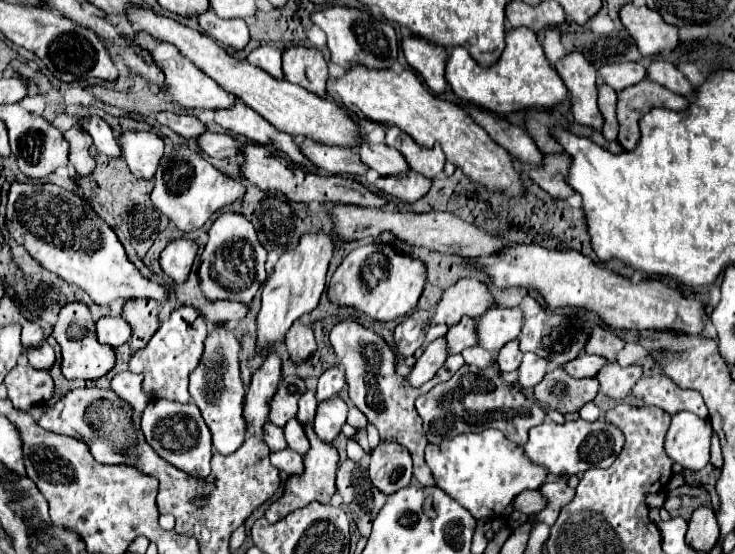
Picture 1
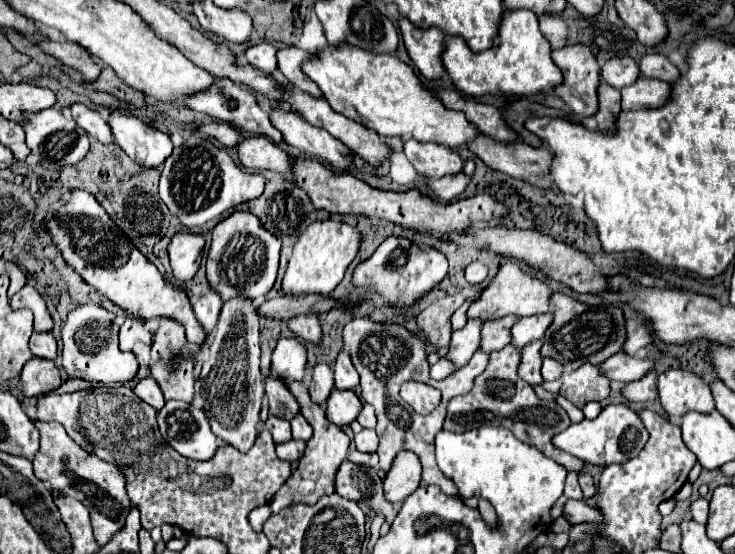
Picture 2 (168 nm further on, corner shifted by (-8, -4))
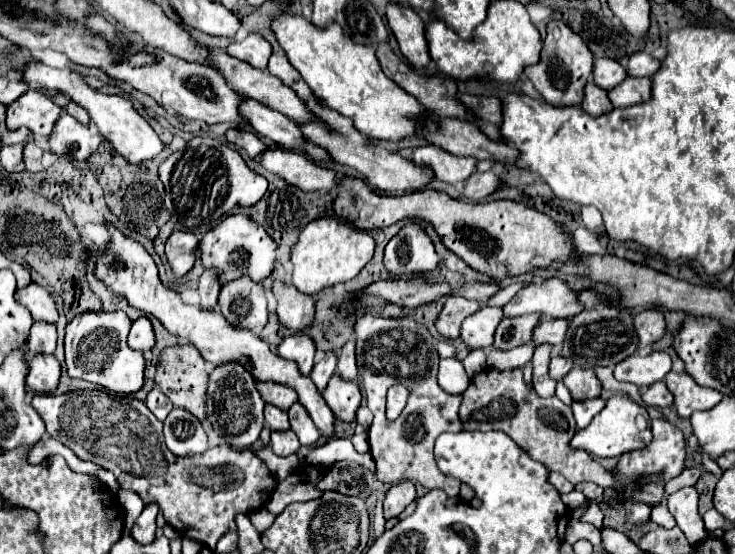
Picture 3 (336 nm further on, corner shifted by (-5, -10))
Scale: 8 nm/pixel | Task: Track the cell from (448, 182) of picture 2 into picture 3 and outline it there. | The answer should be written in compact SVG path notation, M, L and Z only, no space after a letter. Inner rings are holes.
M490 170L490 172L484 172L484 174L476 172L476 174L470 176L468 186L466 186L464 194L462 194L462 200L478 202L478 200L494 194L500 186L502 186L502 178L498 178L496 170Z

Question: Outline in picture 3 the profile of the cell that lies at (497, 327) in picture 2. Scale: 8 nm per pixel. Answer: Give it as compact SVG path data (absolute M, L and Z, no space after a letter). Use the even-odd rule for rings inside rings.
M526 314L526 316L518 316L518 318L502 318L502 322L496 330L494 348L510 350L510 348L530 342L534 326L538 326L540 320L542 318L538 318L538 314Z

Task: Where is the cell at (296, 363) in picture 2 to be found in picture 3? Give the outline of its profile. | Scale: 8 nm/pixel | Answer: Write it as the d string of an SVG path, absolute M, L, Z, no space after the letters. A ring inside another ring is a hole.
M294 334L294 336L284 338L284 342L278 346L278 354L286 360L298 362L302 374L310 374L310 370L314 366L316 344L306 334Z

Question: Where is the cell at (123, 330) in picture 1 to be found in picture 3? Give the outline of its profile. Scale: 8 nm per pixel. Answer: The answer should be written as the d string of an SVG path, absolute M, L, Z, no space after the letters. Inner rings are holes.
M146 316L138 318L134 324L132 324L132 330L130 330L130 336L128 336L128 344L130 348L134 350L142 350L142 352L148 352L154 348L154 330L152 330L152 324Z

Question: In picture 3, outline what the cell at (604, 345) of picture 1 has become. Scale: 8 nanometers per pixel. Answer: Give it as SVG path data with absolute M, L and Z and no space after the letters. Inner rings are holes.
M646 308L634 316L634 328L640 338L640 348L664 336L664 314L658 308Z

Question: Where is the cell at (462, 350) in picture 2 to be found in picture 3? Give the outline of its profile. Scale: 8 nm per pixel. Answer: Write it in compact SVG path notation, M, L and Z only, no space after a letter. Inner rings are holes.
M484 306L480 312L476 312L464 320L462 330L460 330L460 338L472 350L488 348L494 342L494 330L498 328L500 320L502 320L502 308Z

